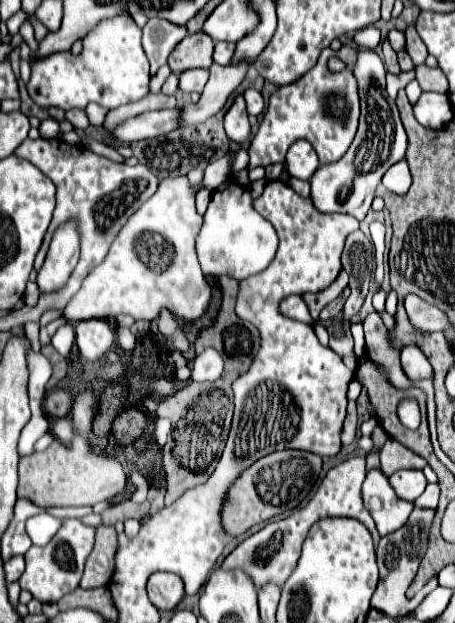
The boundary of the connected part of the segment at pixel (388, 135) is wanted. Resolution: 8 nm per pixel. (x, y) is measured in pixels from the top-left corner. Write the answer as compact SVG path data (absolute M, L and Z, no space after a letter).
M359 49L357 65L353 69L359 83L361 119L359 131L349 151L333 165L321 165L311 177L311 201L321 213L347 213L355 219L363 219L371 209L375 189L381 183L385 171L397 161L405 159L407 133L399 119L395 101L385 91L385 65L373 49Z

